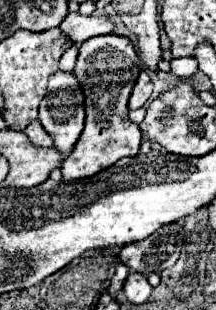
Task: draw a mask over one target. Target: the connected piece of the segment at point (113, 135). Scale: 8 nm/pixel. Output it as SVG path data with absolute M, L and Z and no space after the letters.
M94 36L80 46L74 76L84 92L86 122L84 130L72 148L70 156L62 162L60 170L64 180L80 180L106 170L122 156L136 156L140 148L142 130L128 118L128 98L140 74L140 58L132 42L124 36Z

